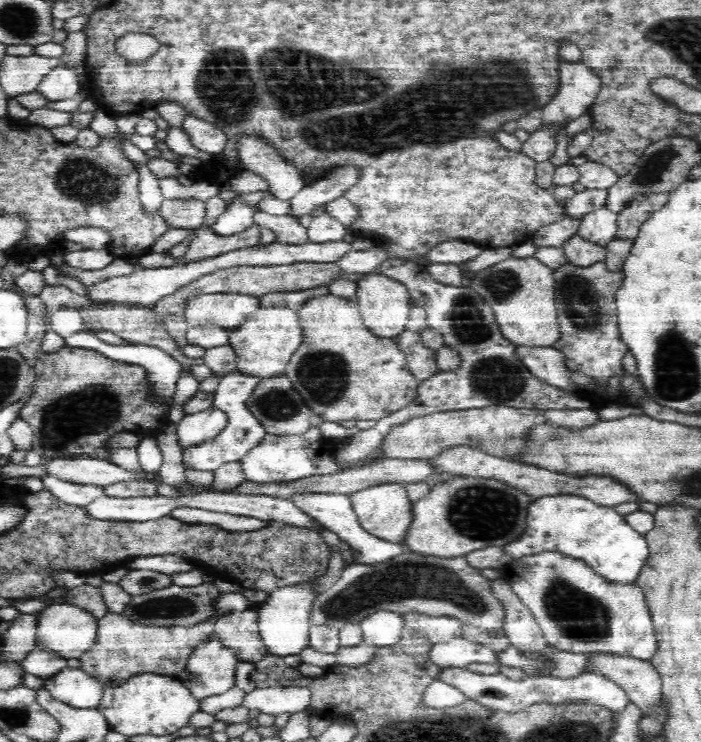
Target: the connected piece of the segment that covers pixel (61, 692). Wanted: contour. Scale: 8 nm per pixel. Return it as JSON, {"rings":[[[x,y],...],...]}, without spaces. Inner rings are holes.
{"rings":[[[70,666],[44,678],[43,686],[60,702],[75,709],[94,710],[104,698],[104,684],[80,668]]]}

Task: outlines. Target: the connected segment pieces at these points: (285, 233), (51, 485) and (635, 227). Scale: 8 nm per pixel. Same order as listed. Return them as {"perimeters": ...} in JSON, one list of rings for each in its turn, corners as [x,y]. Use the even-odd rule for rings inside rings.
{"perimeters":[[[[258,208],[253,210],[254,222],[263,227],[270,227],[277,231],[278,242],[298,246],[308,242],[307,229],[298,220],[292,220],[287,216],[276,216],[261,212]]],[[[41,476],[44,490],[62,499],[68,504],[82,506],[92,502],[94,498],[105,495],[105,486],[98,484],[76,484],[54,476]]],[[[658,194],[644,197],[630,204],[624,212],[617,215],[617,235],[615,240],[633,241],[638,238],[642,224],[652,214],[664,208],[670,201],[670,195]]]]}

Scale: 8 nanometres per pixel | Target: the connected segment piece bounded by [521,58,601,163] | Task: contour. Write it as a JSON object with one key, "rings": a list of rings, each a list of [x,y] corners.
{"rings":[[[561,58],[559,61],[559,72],[560,81],[562,81],[560,92],[552,98],[552,102],[548,106],[544,106],[538,113],[542,120],[540,128],[530,134],[529,140],[524,142],[523,150],[521,151],[525,156],[534,158],[537,163],[549,161],[550,156],[557,150],[561,135],[564,133],[566,126],[582,116],[582,114],[589,112],[590,106],[594,104],[598,91],[601,89],[601,80],[582,60],[570,61]]]}

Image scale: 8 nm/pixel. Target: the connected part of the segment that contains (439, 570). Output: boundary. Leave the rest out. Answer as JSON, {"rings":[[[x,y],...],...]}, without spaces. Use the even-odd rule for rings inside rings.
{"rings":[[[406,550],[404,554],[374,566],[346,563],[340,578],[324,593],[317,595],[308,616],[310,629],[328,627],[340,629],[345,624],[359,624],[366,616],[374,612],[386,611],[394,614],[404,612],[422,612],[429,616],[450,616],[490,632],[501,634],[504,629],[505,604],[502,603],[491,587],[491,581],[481,575],[480,570],[472,568],[464,555],[457,557],[439,557],[435,554],[422,554]]]}

